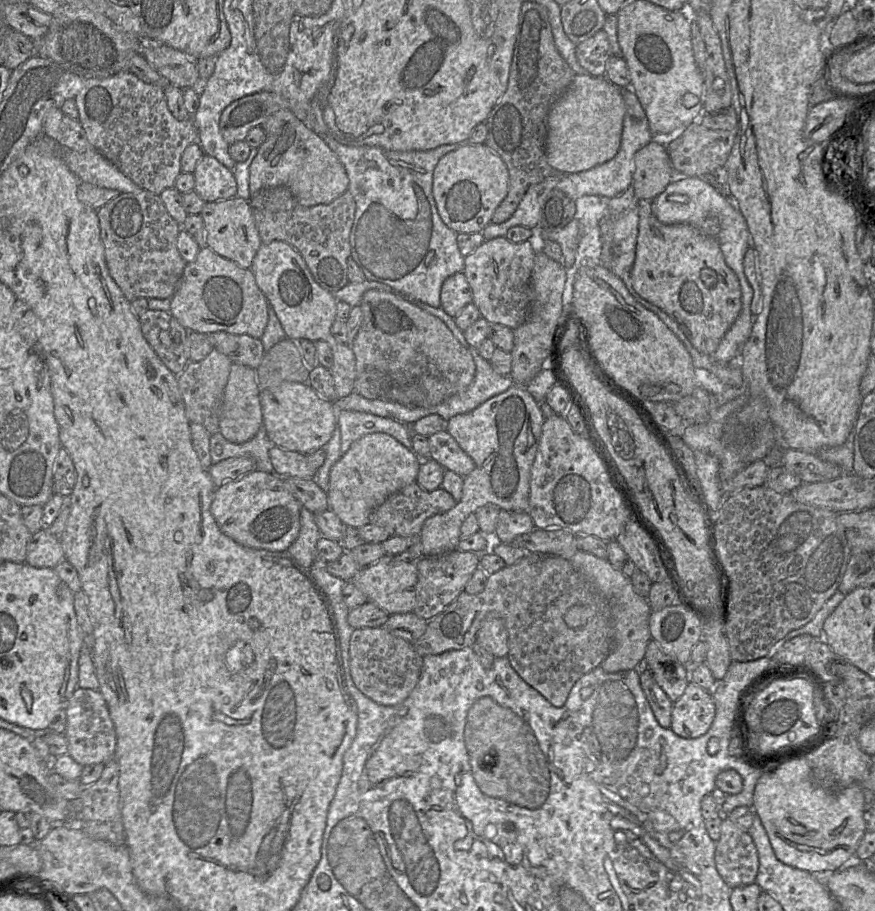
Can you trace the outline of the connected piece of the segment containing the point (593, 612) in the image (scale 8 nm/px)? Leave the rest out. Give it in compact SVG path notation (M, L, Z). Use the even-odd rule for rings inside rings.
M527 553L518 562L512 565L506 565L500 570L488 575L488 580L485 588L477 594L469 594L462 592L459 596L453 600L441 613L434 616L428 621L427 629L424 634L413 643L415 651L423 658L427 655L437 655L444 653L449 650L459 650L466 647L472 647L476 642L476 636L478 630L481 627L483 620L487 617L499 617L503 620L505 627L508 632L508 659L513 669L518 675L531 687L541 693L552 705L556 707L562 707L567 701L569 692L571 691L575 682L584 674L590 672L594 668L601 665L606 659L610 651L612 650L613 644L613 627L612 627L612 610L607 598L602 595L579 571L569 559L559 557L558 555L540 555ZM581 605L588 608L588 620L578 628L570 627L566 622L566 613L572 606Z

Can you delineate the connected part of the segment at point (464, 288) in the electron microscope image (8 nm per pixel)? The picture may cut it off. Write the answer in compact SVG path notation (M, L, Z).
M457 272L443 282L440 292L440 302L441 308L453 318L467 304L472 302L472 288L463 272Z

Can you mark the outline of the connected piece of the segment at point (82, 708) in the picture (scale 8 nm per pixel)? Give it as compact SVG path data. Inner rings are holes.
M77 688L67 707L67 727L64 735L68 742L68 755L82 766L106 763L115 755L116 731L106 700L100 690Z

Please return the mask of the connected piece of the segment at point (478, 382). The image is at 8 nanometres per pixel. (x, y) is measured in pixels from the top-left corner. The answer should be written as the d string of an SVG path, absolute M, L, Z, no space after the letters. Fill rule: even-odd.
M459 328L452 333L473 357L476 373L473 382L463 392L459 392L442 403L426 408L426 413L438 415L448 421L451 417L472 411L491 397L505 392L514 385L510 376L496 373L491 364L472 347Z

